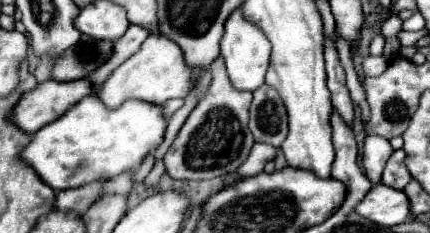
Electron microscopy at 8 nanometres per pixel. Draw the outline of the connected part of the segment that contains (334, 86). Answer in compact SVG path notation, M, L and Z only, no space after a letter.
M325 36L325 68L327 68L327 88L331 92L331 102L343 120L351 126L353 122L353 102L349 98L349 90L345 84L345 70L339 62L335 42Z

